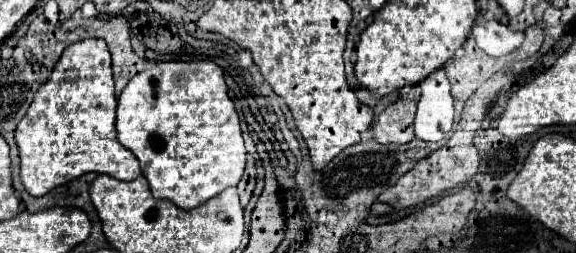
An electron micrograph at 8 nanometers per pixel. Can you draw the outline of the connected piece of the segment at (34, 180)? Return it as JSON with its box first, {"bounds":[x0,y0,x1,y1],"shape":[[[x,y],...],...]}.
{"bounds":[16,38,142,196],"shape":[[[88,38],[70,44],[48,82],[44,82],[26,112],[26,116],[18,122],[16,128],[16,144],[20,150],[20,176],[24,188],[32,196],[44,196],[52,188],[66,184],[86,172],[110,174],[118,180],[134,180],[142,174],[138,158],[118,142],[114,130],[114,112],[116,112],[116,94],[114,94],[114,80],[112,80],[112,66],[110,66],[110,52],[108,44],[100,38]]]}

